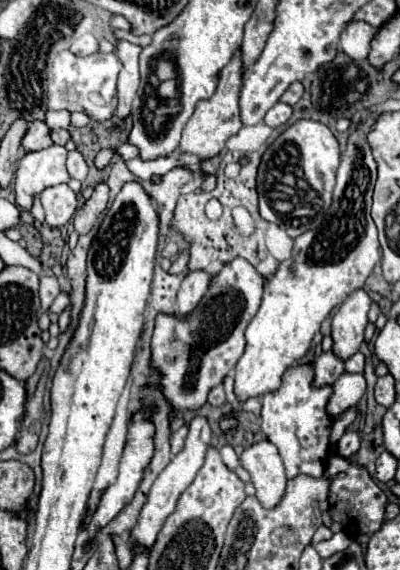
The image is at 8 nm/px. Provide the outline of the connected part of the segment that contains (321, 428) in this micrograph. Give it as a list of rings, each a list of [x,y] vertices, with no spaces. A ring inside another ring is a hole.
[[[312,365],[292,367],[282,377],[280,389],[262,397],[262,431],[268,441],[278,447],[288,479],[292,479],[296,473],[318,477],[326,469],[324,459],[328,457],[328,435],[332,427],[332,419],[326,415],[326,401],[332,389],[322,387],[322,391],[314,391],[314,387],[310,387],[312,377]]]

